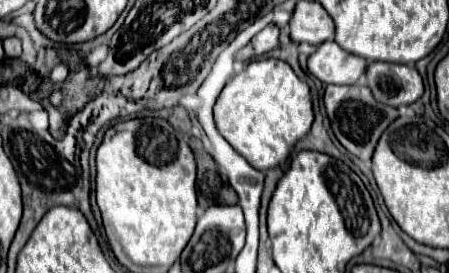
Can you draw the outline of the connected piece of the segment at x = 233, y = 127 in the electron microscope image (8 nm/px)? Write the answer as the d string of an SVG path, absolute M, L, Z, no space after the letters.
M254 60L228 80L214 106L214 118L220 134L248 160L250 166L268 170L286 162L290 148L310 130L314 122L310 86L282 60Z

